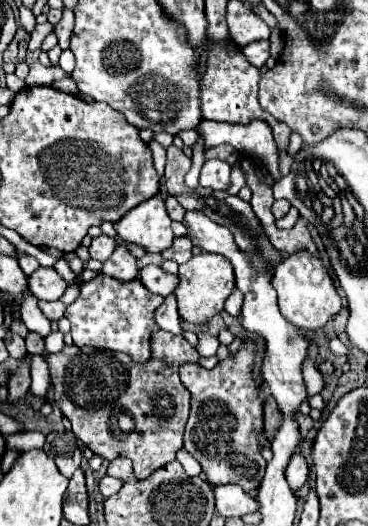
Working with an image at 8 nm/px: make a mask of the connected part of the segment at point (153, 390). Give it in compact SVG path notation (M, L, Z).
M157 329L151 335L151 359L147 363L133 363L125 353L93 347L79 349L75 345L67 347L67 353L45 355L45 359L55 389L55 405L71 421L75 437L81 439L93 453L101 455L107 461L115 457L131 459L137 477L147 477L155 469L161 469L163 465L175 461L175 453L183 447L183 431L189 417L191 399L187 387L181 385L179 365L199 359L199 353L183 335L173 335L169 331Z

